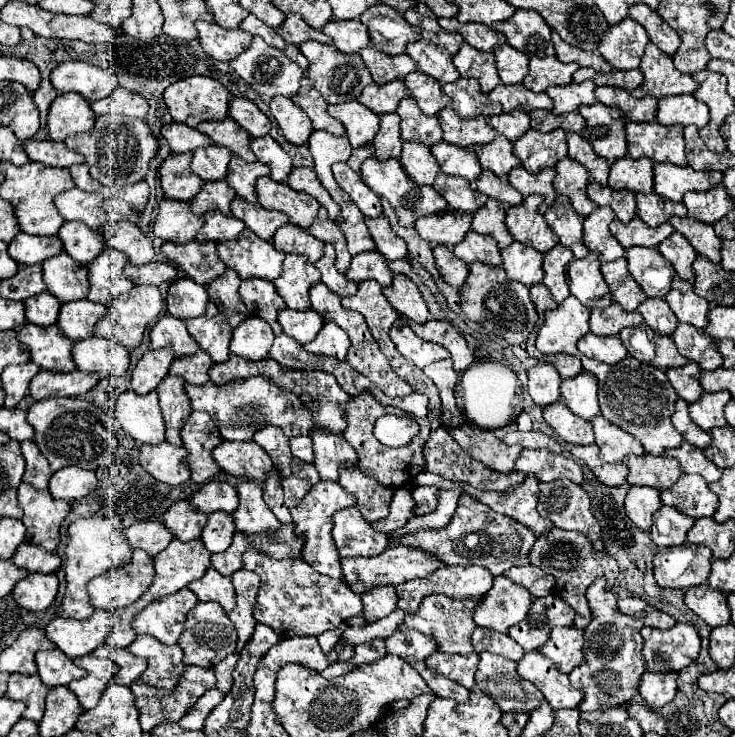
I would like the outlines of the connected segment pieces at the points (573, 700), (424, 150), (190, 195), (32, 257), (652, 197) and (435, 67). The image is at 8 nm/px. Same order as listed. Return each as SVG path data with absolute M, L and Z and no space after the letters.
M538 651L524 653L516 669L522 679L534 683L544 693L544 699L552 705L554 711L574 709L582 701L582 691L570 685L568 675L558 671L554 663L550 663L550 659Z
M404 141L400 163L410 179L418 185L432 185L440 167L430 149L418 141Z
M170 153L160 169L160 185L168 199L176 201L192 201L202 187L202 181L196 179L194 171L190 171L192 153Z
M18 233L14 241L8 245L8 253L16 263L40 265L44 259L62 253L62 241L58 237L36 237Z
M638 193L636 195L636 215L648 223L650 227L658 227L666 223L672 215L684 217L686 215L686 205L684 203L674 203L670 199L662 199L658 193Z
M424 39L408 43L406 53L418 63L418 71L434 77L438 83L456 81L460 77L458 69L452 63L452 55L444 47L436 47Z

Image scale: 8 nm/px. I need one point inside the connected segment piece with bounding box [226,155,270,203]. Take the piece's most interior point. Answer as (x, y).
(242, 176)

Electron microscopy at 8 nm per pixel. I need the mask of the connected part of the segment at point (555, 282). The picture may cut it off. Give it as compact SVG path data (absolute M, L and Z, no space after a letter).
M564 245L552 247L548 253L544 253L544 285L550 289L552 297L560 305L568 295L568 283L566 283L566 267L574 259L572 251Z

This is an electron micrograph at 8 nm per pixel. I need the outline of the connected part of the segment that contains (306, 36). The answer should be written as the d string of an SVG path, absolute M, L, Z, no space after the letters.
M292 13L286 17L286 21L276 29L276 33L288 41L288 43L294 43L294 45L300 45L302 41L320 41L320 43L332 43L332 39L328 35L324 35L322 31L310 27L298 13Z

